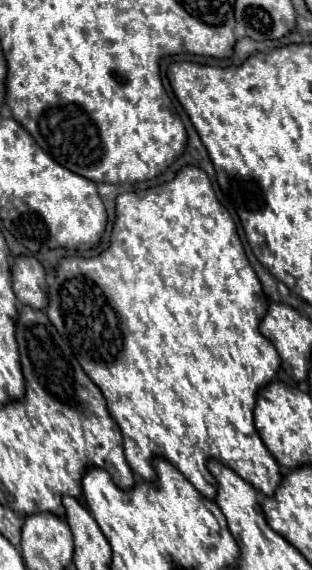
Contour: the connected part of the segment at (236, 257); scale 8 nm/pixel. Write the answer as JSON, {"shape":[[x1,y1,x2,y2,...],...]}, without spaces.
{"shape":[[184,165,174,175,174,179,168,183,162,183,158,187,148,187,142,191,122,193,116,197,116,221,114,221,112,235,110,235,110,247,94,257,78,257,78,255,64,257,56,265,54,277,50,277,50,281,48,281,48,305,44,311,46,311,48,319,52,321,52,325,58,329,58,333,62,335,62,339,68,341,68,345,74,351,84,373,102,391,112,419,118,423,118,427,122,431,126,461,132,467,134,475,142,477,144,481,156,479,150,461,154,455,162,455,202,495,206,495,208,499,214,499,216,497,214,477,206,469,206,461,210,457,230,465,230,469,234,469,244,481,248,481,250,485,260,489,264,495,272,495,282,477,280,465,276,463,276,459,270,455,270,451,264,447,260,435,256,433,254,415,252,415,254,405,256,405,256,391,260,387,264,387,266,383,270,383,280,367,280,357,278,357,274,345,258,331,258,323,264,317,266,307,268,307,268,299,262,293,262,285,244,255,244,247,240,243,240,237,236,233,236,225,234,225,230,213,216,199,208,175,196,165]]}

